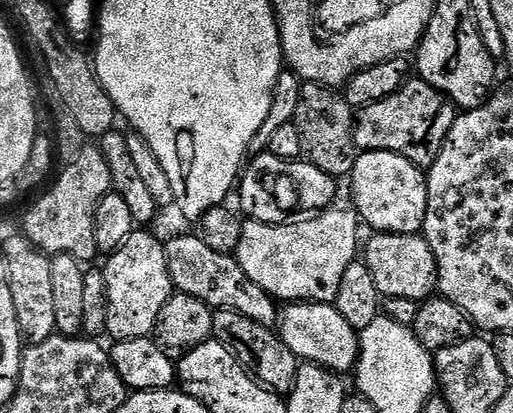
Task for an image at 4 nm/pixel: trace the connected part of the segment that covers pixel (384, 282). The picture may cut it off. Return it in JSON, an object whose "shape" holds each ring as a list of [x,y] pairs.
{"shape":[[[381,234],[371,235],[373,238],[362,246],[362,261],[370,268],[370,276],[374,276],[374,285],[384,298],[402,296],[405,300],[423,302],[433,297],[438,290],[436,277],[436,261],[434,252],[430,252],[430,244],[420,234]]]}

